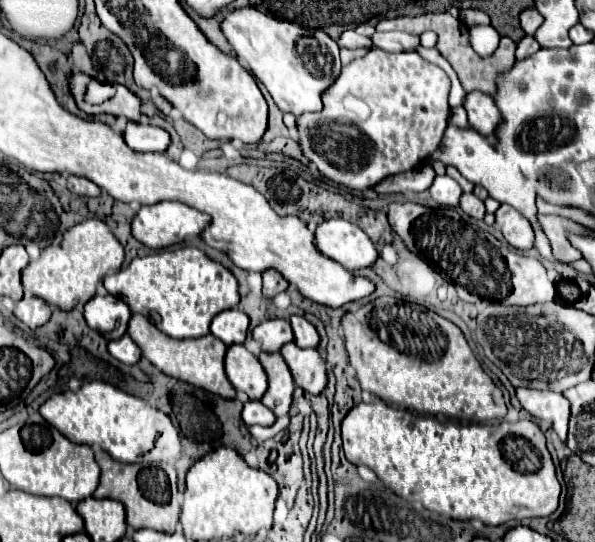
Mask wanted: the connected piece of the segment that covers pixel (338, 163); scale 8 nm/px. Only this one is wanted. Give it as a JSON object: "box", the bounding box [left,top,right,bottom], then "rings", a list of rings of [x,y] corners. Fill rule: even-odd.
{"box":[296,48,450,190],"rings":[[[372,48],[366,56],[342,66],[336,82],[322,92],[320,112],[306,112],[296,120],[300,150],[322,176],[354,190],[374,188],[388,176],[414,170],[438,150],[450,116],[448,92],[450,78],[446,72],[426,62],[416,52],[392,54]]]}

